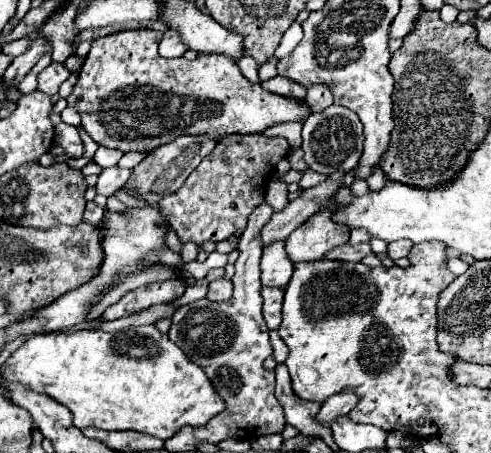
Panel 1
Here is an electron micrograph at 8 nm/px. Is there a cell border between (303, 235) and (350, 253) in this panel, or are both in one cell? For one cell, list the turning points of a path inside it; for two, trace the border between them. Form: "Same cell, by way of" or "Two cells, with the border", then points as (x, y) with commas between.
Two cells, with the border (323, 259), (324, 254), (327, 254), (330, 250), (332, 250), (332, 248), (337, 248), (338, 246), (349, 243)

